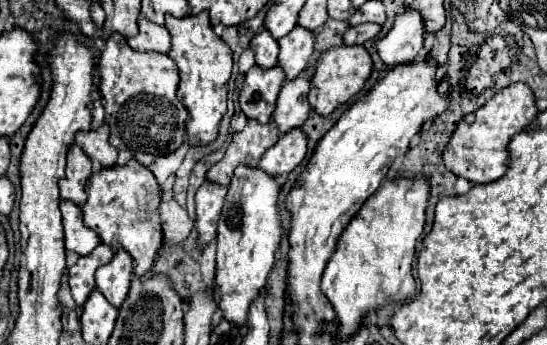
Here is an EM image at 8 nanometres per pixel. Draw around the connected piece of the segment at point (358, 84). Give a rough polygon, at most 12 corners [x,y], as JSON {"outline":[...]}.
{"outline":[[378,24],[344,32],[346,46],[322,54],[308,102],[330,116],[372,74],[366,48]]}

